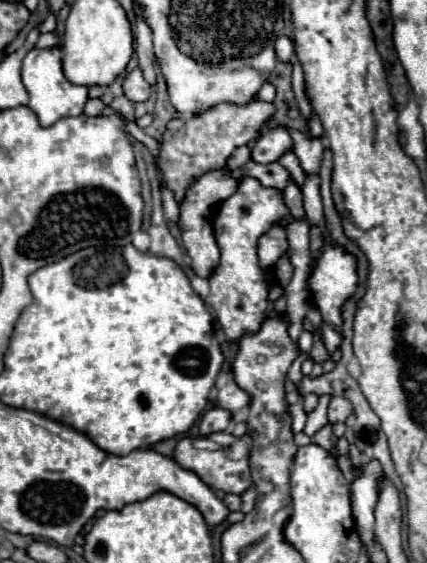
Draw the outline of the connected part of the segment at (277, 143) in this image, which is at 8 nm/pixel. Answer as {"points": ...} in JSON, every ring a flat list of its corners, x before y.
{"points":[[275,127,265,131,253,145,251,159,255,163,275,163,281,155,293,151,293,137,287,127]]}

